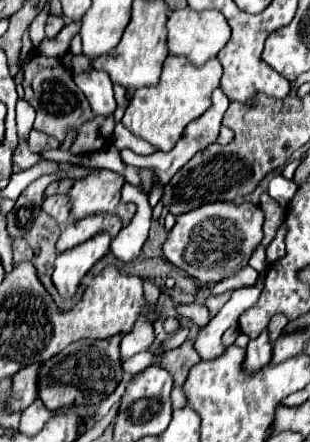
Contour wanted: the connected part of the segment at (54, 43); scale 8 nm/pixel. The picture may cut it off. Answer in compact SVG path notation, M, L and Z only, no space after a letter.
M72 22L63 27L55 38L45 38L38 47L38 52L47 57L62 57L70 48L72 38L79 32L81 22Z

